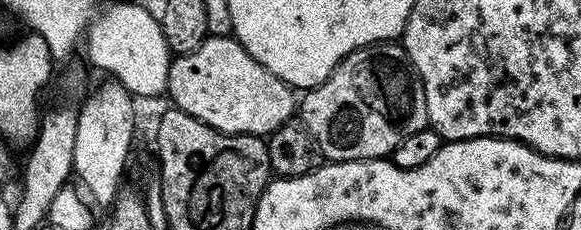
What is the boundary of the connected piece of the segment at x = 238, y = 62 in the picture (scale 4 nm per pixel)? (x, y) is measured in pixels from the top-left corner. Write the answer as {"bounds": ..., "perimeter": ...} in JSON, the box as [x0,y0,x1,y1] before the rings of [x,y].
{"bounds":[166,36,297,138],"perimeter":[[[208,36],[193,51],[178,54],[169,67],[166,96],[171,97],[170,104],[174,108],[185,111],[190,117],[205,122],[220,133],[248,133],[250,137],[266,138],[297,113],[297,97],[291,86],[257,63],[257,59],[253,59],[253,55],[249,55],[249,51],[245,51],[245,47],[234,36]]]}

